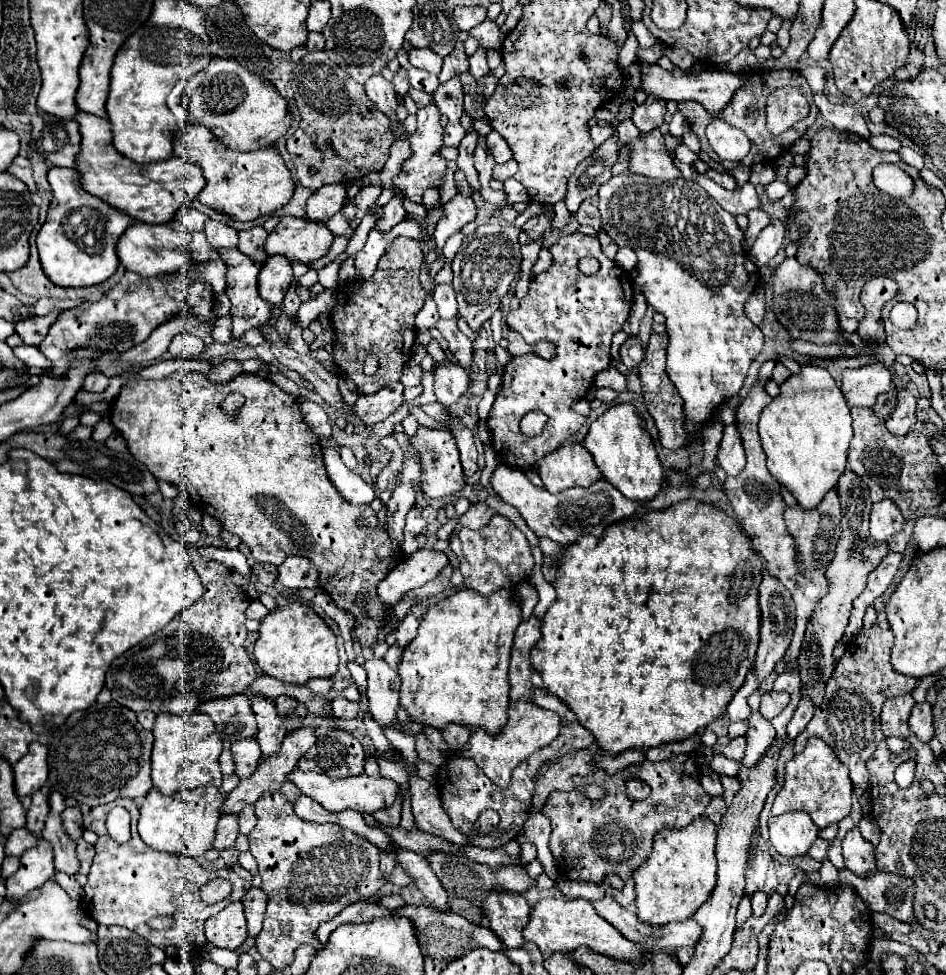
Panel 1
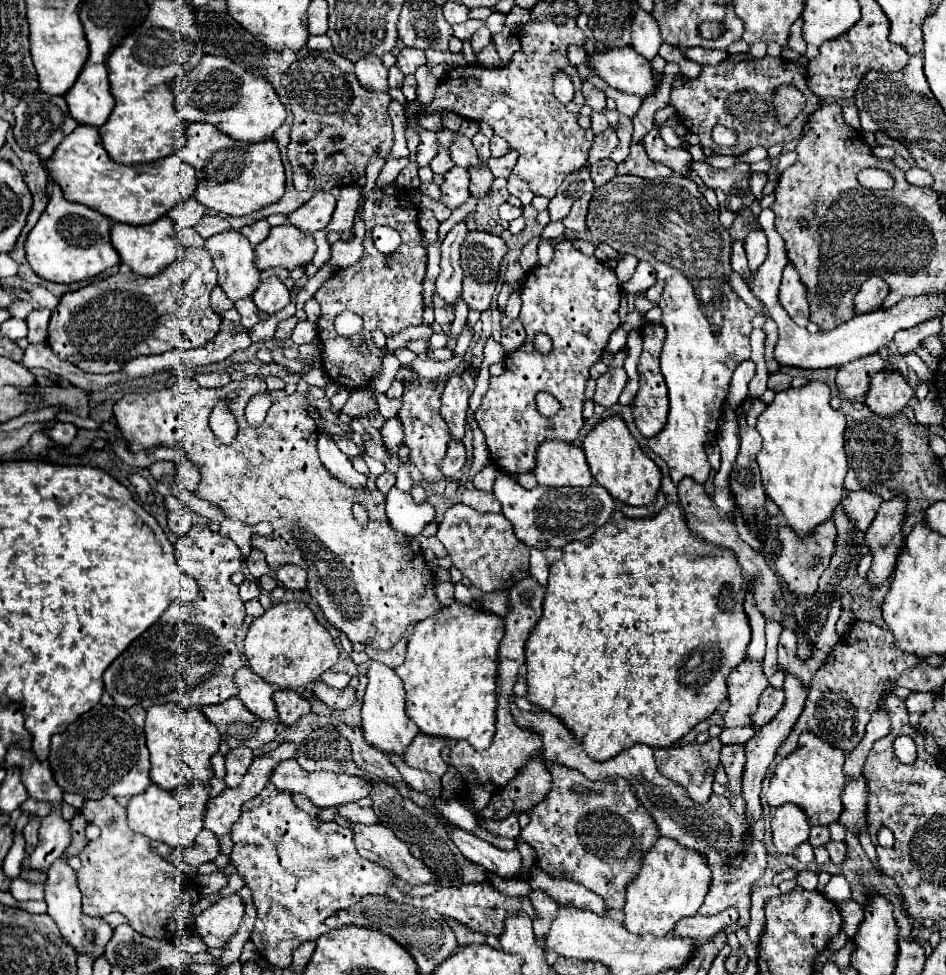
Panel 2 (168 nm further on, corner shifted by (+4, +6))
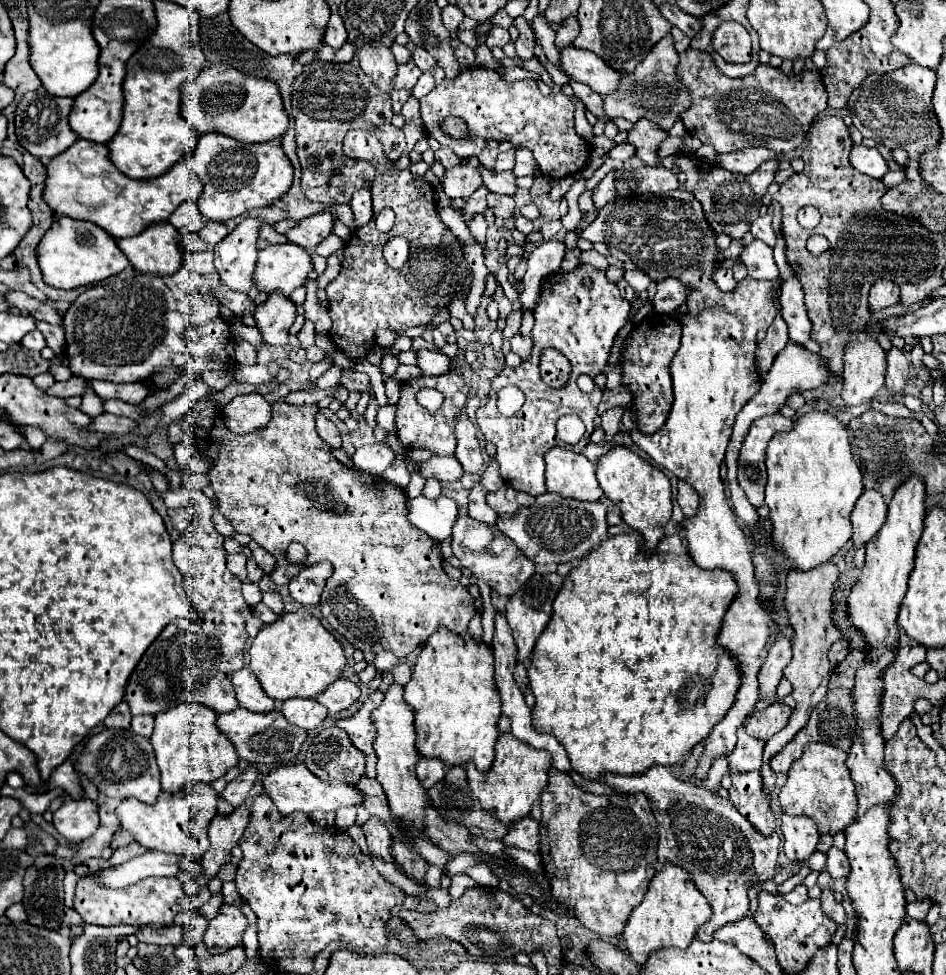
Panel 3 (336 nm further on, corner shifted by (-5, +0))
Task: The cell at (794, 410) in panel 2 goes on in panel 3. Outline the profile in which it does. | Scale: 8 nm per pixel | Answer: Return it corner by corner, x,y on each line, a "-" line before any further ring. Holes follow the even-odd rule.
810,410
794,420
790,432
778,432
766,450
766,504
770,506
770,520
774,524
774,540
786,552
788,560
800,570
812,570
828,562
852,536
850,512
862,494
862,472
852,458
846,426
832,414

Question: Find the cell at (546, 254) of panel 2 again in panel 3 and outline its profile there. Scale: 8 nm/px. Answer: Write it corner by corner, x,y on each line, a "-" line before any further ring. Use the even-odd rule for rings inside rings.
592,249
587,252
582,252
580,262
590,264
599,270
606,270
608,262
605,256
599,254
596,250

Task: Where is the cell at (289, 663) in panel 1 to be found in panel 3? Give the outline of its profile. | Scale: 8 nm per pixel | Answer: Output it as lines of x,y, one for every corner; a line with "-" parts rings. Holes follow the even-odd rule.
304,610
282,614
276,622
266,624
250,646
250,670
260,680
264,692
274,700
314,698
338,680
346,658
338,640
320,624
320,620

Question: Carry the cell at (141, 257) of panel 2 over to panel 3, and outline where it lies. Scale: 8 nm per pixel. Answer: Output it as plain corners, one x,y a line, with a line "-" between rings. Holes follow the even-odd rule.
160,222
148,226
138,236
120,238
118,248
142,274
170,276
180,268
184,260
180,240
182,234
172,224

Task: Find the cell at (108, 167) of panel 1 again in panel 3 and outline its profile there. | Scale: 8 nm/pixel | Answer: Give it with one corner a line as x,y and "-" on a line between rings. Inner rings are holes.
78,138
70,150
52,158
46,164
46,172
44,198
56,214
94,222
114,238
136,236
150,224
166,222
182,202
198,200
202,194
202,182
192,172
188,160
180,160
162,176
134,180
110,162
108,148
104,144
94,144
92,140
82,138

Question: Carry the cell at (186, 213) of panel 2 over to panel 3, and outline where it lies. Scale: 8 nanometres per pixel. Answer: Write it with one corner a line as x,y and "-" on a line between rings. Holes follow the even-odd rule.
184,202
172,216
170,224
176,226
178,230
188,230
188,232
198,232
206,224
206,218
198,212
196,202

